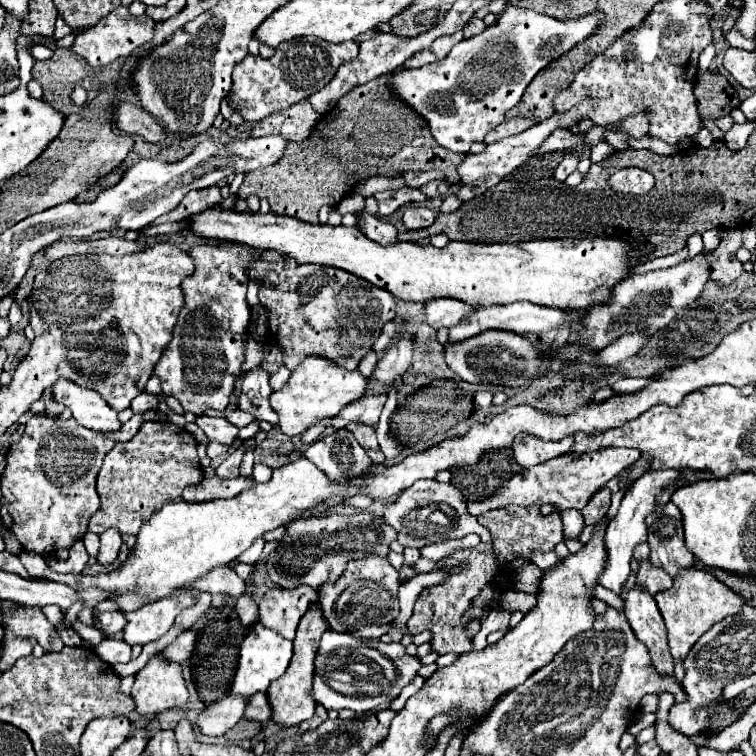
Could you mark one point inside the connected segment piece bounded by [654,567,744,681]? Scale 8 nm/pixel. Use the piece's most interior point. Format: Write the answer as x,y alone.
698,600

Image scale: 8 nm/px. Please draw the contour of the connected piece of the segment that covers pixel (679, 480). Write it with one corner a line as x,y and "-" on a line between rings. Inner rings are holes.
674,469
668,471
652,471
652,473
644,473
640,479
636,479
632,483
632,487
626,491
626,497
622,499
620,511
618,515
608,523
606,527
606,535
604,535
604,547
608,553
606,565
602,575
598,577
598,583
602,587
608,587
610,591
614,591
616,595
620,595
628,575
630,575
630,561
632,561
632,549
638,543
644,543
648,538
648,529
644,519
648,513
652,513
656,509
656,505
664,505
670,501
670,495
686,483
694,483
700,479
708,479
708,473
690,473
690,471
682,471
682,473
674,473
-
662,485
666,485
666,491
662,491

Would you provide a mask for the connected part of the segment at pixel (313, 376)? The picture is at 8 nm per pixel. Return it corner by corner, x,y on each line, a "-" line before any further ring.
306,357
290,375
288,383
270,395
270,407
278,413
278,427
284,435
294,437
304,433
308,427
322,423
324,419
332,419
346,405
356,401
364,389
368,379
358,371
346,371
334,361
322,357

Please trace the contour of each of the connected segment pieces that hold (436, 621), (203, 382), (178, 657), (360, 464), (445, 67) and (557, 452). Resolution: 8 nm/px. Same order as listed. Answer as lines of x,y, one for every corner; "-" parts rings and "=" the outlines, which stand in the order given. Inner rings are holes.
510,505
510,507
505,507
505,509
502,508
502,509
496,509
496,511
488,511
488,513
484,513
484,515
480,515
480,517
478,517
478,521
480,521
480,525
484,525
484,527
486,527
486,529
488,529
488,531
490,531
490,533
492,533
492,545
486,545
486,543
480,543
480,545
476,545
476,547
470,547
470,549
458,549
458,551
454,551
454,553
452,553
452,555
450,555
450,557
446,557
446,559
442,559
442,561
438,561
438,567
436,567
436,569
440,569
440,571
444,571
444,573
446,573
446,575
448,575
448,577
446,577
446,579
444,579
444,581
442,581
442,583
438,583
438,585
434,585
434,587
428,587
428,589
424,589
424,591
422,591
422,593
420,593
420,597
418,597
418,601
416,601
416,605
414,605
414,613
412,613
412,617
410,617
410,619
408,619
408,631
410,631
410,633
422,633
422,631
430,631
430,633
432,633
432,641
430,641
430,645
432,645
432,651
434,651
434,653
438,653
438,655
444,655
444,653
456,653
458,655
461,655
461,654
468,653
468,652
472,651
472,647
474,647
472,639
465,632
466,627
468,627
468,623
470,623
470,621
464,621
464,613
466,613
466,609
468,609
468,607
470,607
470,603
472,603
472,601
474,601
474,599
476,599
476,597
478,597
478,595
480,595
480,591
482,591
482,589
486,589
486,587
490,587
490,585
492,585
492,587
496,587
496,579
498,579
498,577
504,577
504,573
516,573
516,571
518,571
518,569
520,569
520,567
522,567
522,565
526,565
526,563
530,563
530,561
532,561
532,553
536,553
536,551
542,551
542,553
546,553
546,551
552,551
552,549
554,549
554,547
556,547
556,545
558,545
558,543
560,543
560,541
562,541
562,521
560,521
560,511
554,511
554,513
552,513
552,515
544,516
541,514
540,508
536,507
536,506
522,507
522,506
518,506
518,505
-
456,565
464,565
464,569
462,569
462,571
460,571
460,573
454,573
454,571
452,571
452,569
454,569
454,567
456,567
=
206,243
190,249
196,271
182,281
186,303
174,327
174,337
154,367
154,375
160,377
164,393
174,395
184,411
194,415
202,415
208,409
224,411
228,407
248,337
250,307
246,303
248,275
244,265
256,261
252,251
236,243
=
184,631
180,633
164,651
162,651
162,659
172,661
172,663
182,663
192,655
196,643
196,631
=
346,429
330,433
324,439
308,445
302,455
312,459
318,469
328,473
330,481
348,481
348,477
360,477
360,473
368,473
368,465
374,465
368,453
=
506,9
496,25
486,27
480,35
472,39
460,41
442,61
418,69
394,71
390,75
388,85
398,101
408,103
420,117
424,117
424,121
428,121
428,129
440,147
466,155
472,143
484,141
486,133
504,121
506,111
520,103
526,87
536,77
536,73
542,71
550,61
564,55
576,43
596,33
598,21
600,21
598,13
584,15
576,21
560,21
534,13
530,9
=
524,433
524,437
516,437
512,451
520,467
534,467
552,457
566,455
572,443
574,443
574,437
566,437
564,441
544,441
540,437
532,437

